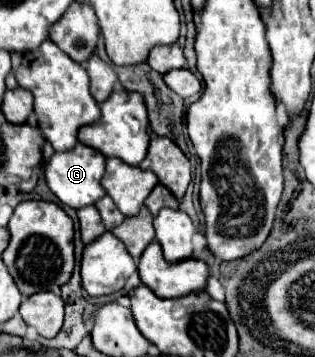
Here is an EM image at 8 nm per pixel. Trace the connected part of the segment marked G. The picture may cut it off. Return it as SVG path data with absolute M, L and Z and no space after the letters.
M81 142L75 144L75 148L67 152L55 152L51 160L45 166L45 180L49 190L65 204L71 208L83 208L89 204L95 204L105 196L105 190L101 186L101 176L105 172L105 156L97 152L95 148L83 146Z

